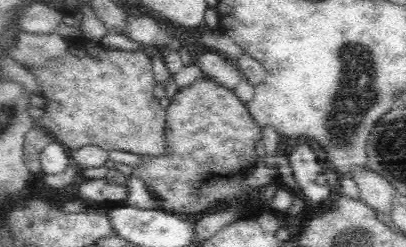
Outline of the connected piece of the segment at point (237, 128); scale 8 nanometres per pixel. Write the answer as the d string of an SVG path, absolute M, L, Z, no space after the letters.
M201 75L189 87L179 89L175 99L171 101L171 107L167 109L165 137L167 137L165 149L169 151L167 155L153 155L153 157L145 155L141 157L139 165L133 167L135 169L133 177L139 177L147 185L147 189L161 201L161 205L155 209L197 221L215 207L229 207L229 205L249 207L253 203L257 189L245 187L245 175L255 167L251 165L251 159L257 155L255 143L261 141L263 133L255 125L247 105L239 101L233 89L219 85L209 75Z

